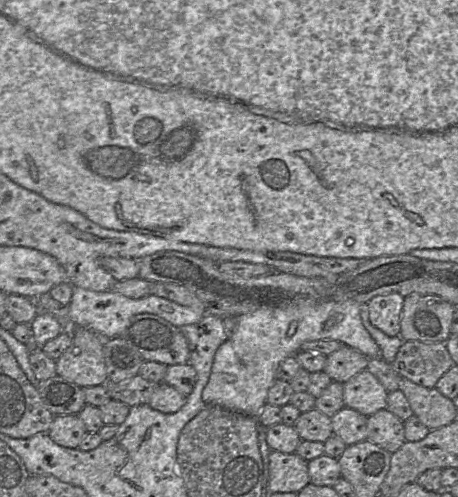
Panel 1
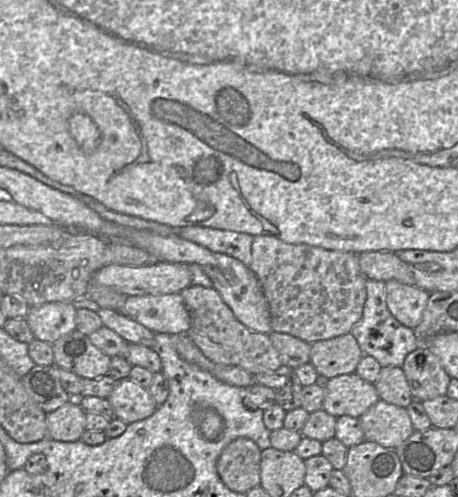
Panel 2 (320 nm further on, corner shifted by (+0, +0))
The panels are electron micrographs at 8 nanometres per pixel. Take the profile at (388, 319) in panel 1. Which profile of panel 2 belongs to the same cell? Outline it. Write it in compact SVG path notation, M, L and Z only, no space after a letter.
M397 280L386 282L386 303L390 313L404 326L414 329L421 321L430 293Z

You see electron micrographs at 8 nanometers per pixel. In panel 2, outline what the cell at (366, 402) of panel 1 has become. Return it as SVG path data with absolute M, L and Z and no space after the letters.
M356 373L322 381L325 387L323 409L336 418L345 415L360 418L380 399L374 383Z

